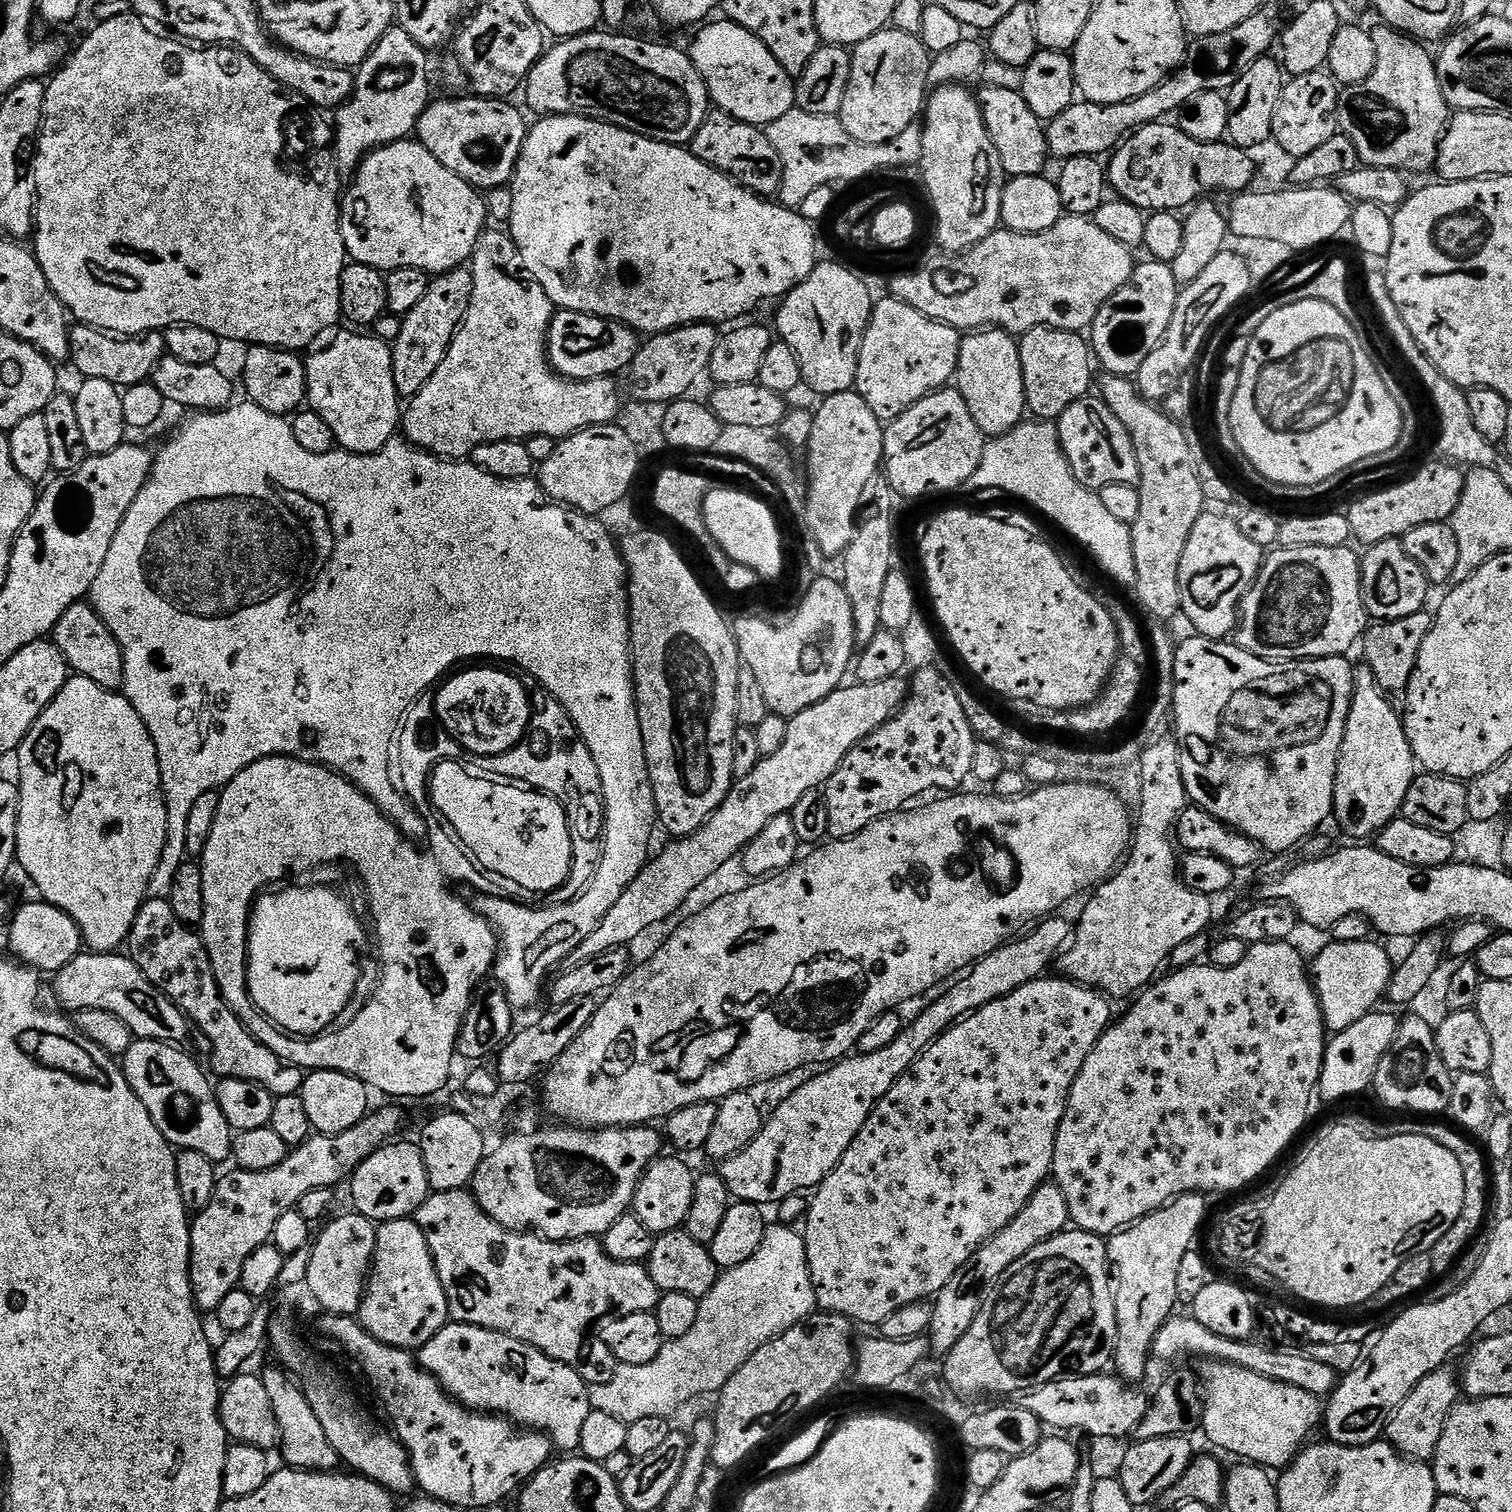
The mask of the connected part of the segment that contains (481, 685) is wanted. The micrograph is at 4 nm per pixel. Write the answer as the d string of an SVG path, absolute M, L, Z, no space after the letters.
M494 670L451 675L435 691L437 723L440 722L441 729L458 741L461 748L471 750L474 756L484 756L487 752L504 753L518 744L528 726L531 695L524 685L521 679L506 678L494 674Z

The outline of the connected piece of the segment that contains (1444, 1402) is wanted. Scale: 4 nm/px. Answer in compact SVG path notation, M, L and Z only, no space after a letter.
M1445 1366L1434 1370L1426 1378L1422 1378L1418 1386L1414 1386L1406 1402L1402 1402L1402 1406L1394 1414L1392 1421L1388 1423L1387 1443L1410 1460L1431 1461L1436 1455L1436 1447L1442 1438L1442 1430L1446 1430L1446 1422L1461 1396L1462 1384L1458 1379L1457 1369L1455 1372L1452 1366Z

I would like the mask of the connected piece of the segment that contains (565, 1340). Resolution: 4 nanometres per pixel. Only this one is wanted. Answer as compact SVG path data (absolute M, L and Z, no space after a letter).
M462 1188L449 1192L432 1192L426 1198L426 1202L422 1202L422 1206L416 1211L414 1219L416 1225L422 1230L422 1234L426 1234L426 1242L430 1246L430 1254L434 1258L438 1278L442 1282L442 1290L446 1290L448 1314L455 1323L482 1326L486 1330L501 1332L518 1342L534 1346L538 1350L542 1350L542 1354L570 1366L589 1386L610 1382L610 1378L614 1378L618 1367L618 1361L614 1358L614 1354L610 1354L606 1342L600 1340L600 1328L618 1318L626 1318L626 1314L655 1312L656 1304L660 1301L662 1295L660 1289L654 1286L654 1278L648 1273L648 1269L643 1263L631 1264L630 1262L618 1262L614 1258L610 1258L599 1239L583 1236L581 1240L545 1240L539 1234L511 1232L502 1226L498 1226L498 1222L494 1222L494 1218L490 1218L484 1213L482 1206L478 1206L476 1197L472 1195L471 1191Z

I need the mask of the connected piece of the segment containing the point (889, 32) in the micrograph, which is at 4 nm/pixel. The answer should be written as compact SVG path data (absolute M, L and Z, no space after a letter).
M891 26L855 45L851 53L850 82L846 86L846 94L842 98L842 106L838 113L842 126L846 126L846 134L850 134L850 138L858 138L858 142L863 144L890 142L921 119L930 95L928 82L930 53L919 36L902 34L902 30Z

